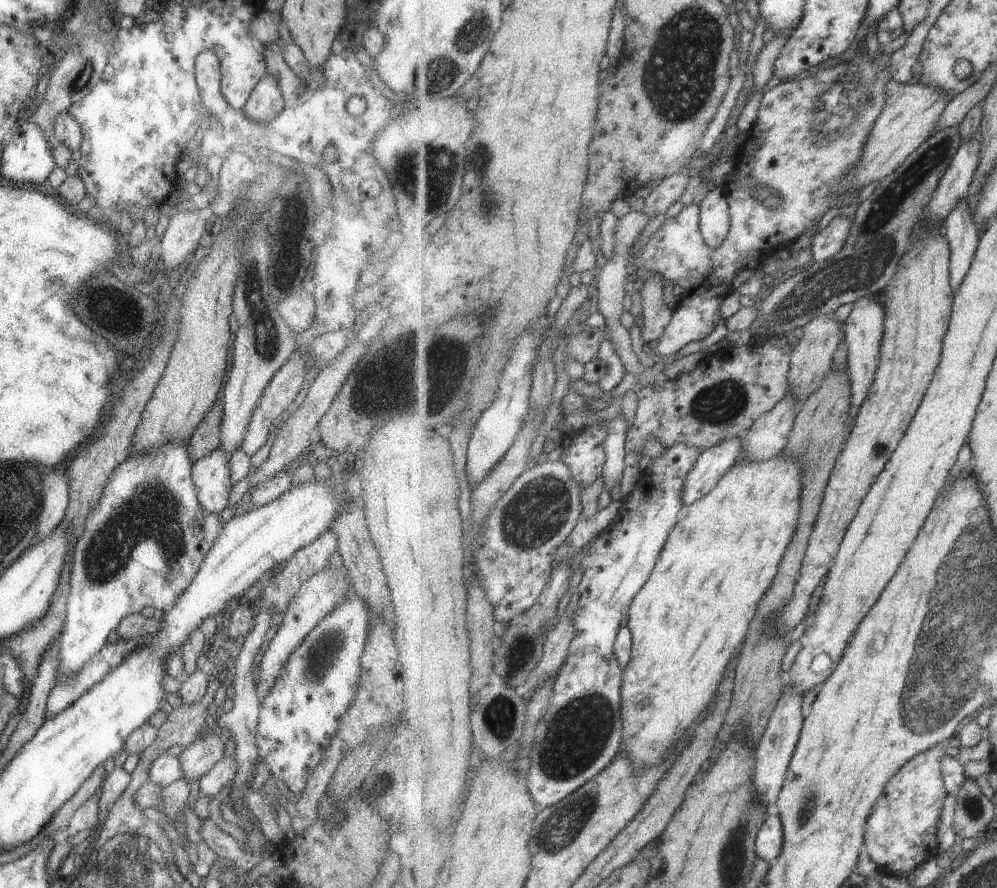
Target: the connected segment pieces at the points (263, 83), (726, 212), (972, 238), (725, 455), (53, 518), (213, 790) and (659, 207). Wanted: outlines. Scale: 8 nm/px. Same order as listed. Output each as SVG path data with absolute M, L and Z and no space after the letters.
M265 74L250 92L245 104L240 108L242 116L256 125L267 125L277 117L283 109L280 90L271 75Z
M716 186L699 205L699 236L711 248L719 248L730 231L730 208L723 189Z
M966 198L952 210L945 222L945 236L949 240L951 251L950 283L955 295L970 271L980 243L975 222Z
M738 437L702 452L686 478L681 521L688 515L691 505L713 492L724 474L736 465L741 449L742 437Z
M57 467L45 470L43 480L43 496L40 513L37 517L36 538L37 542L47 536L53 528L57 527L63 518L65 507L68 503L68 478L65 470Z
M222 756L218 761L215 761L215 764L212 764L211 768L208 768L198 780L198 794L209 798L209 801L217 794L221 795L223 791L222 787L231 779L233 780L237 769L238 766L233 756L230 758Z
M679 175L663 179L646 197L643 212L650 218L667 212L677 200L682 200L686 183Z

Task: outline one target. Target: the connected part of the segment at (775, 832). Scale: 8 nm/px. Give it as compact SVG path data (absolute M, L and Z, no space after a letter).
M774 811L758 832L756 852L771 866L776 862L783 848L785 840L782 821L779 814Z

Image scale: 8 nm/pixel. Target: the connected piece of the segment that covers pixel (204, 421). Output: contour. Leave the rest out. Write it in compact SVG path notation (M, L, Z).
M214 402L193 429L192 435L187 440L188 453L192 462L220 446L221 417L222 404Z

